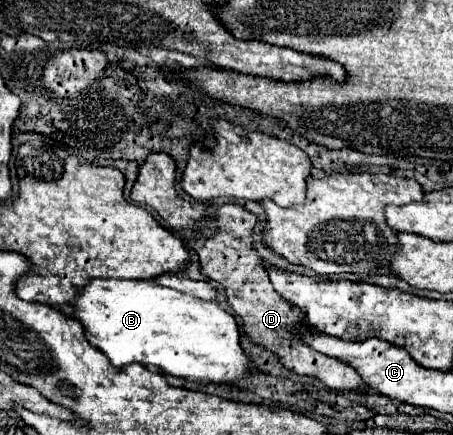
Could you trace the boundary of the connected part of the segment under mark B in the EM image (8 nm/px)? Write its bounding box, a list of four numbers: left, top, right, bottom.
[72,278,252,384]

